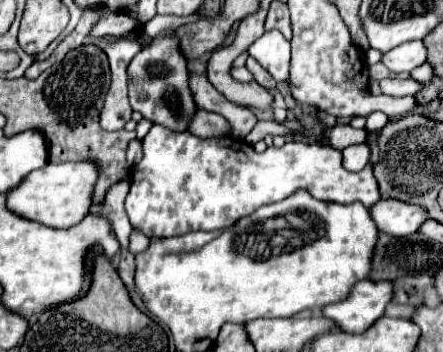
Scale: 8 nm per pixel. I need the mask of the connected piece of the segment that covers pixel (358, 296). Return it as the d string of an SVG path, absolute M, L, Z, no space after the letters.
M361 280L353 286L347 300L329 304L321 312L331 318L339 330L361 334L385 316L387 304L393 300L395 288L391 280Z

